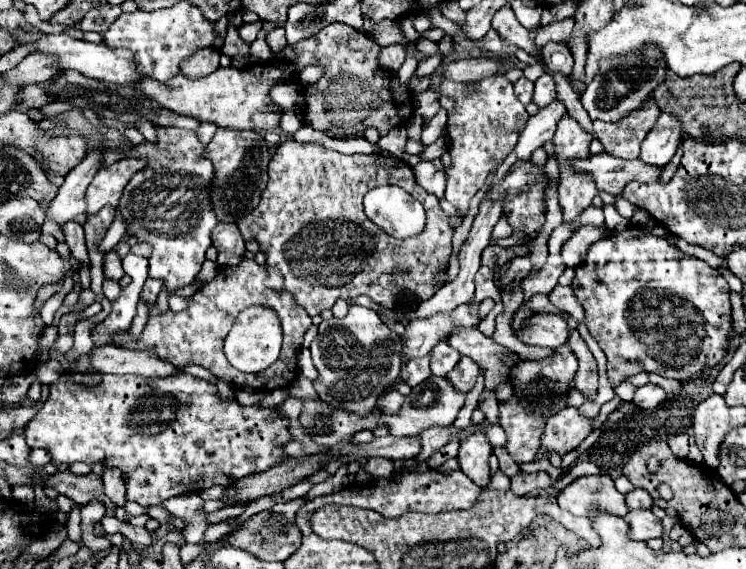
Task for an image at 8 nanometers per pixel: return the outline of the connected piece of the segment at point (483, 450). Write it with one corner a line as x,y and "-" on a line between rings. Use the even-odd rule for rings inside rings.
472,425
472,427
476,427
476,431
460,441
458,463
460,463
460,471
466,473
478,487
484,489
490,481
488,459
492,455
492,445
488,443
486,431
480,425

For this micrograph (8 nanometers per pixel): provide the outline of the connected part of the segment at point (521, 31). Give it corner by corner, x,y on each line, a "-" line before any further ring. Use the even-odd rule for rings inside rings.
504,5
500,11
496,11
494,19
492,19
492,27
500,33
500,37
504,37
510,45
518,45
520,49
524,49
528,55
536,55
540,57
540,53
536,51
534,41
530,41
530,33
526,27
522,27
516,19
514,13
508,11
508,5

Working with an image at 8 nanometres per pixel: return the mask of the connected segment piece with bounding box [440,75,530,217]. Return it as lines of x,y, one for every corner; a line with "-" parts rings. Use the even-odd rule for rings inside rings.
492,75
480,81
456,83
442,81
440,95
446,95
454,101
452,111
448,113
448,139
450,139
450,159
452,165
444,169
446,173
446,201
450,201
456,211
466,217
470,199
482,189
488,175
496,169
500,161
516,147
518,135
526,127
528,113
524,105
516,99
512,83
504,75

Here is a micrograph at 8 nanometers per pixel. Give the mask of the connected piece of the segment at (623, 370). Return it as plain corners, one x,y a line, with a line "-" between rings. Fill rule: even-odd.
626,229
614,237
602,237
600,241
596,241
590,251
588,251
588,257
586,261
582,263
582,267
576,269
576,277
572,281
572,289
578,297
578,301
582,303
584,311
586,311
586,327
590,331
590,335
598,341
600,349
606,353
606,359
608,359
608,377
614,381
614,383
622,383
626,375
634,375
634,373
640,373
640,371
646,371
646,373
658,373
662,377
670,377
670,379
678,379
678,381
688,381
692,377
696,377
702,369
706,367
712,367
712,365
718,365
722,361
722,357
726,355
728,351
728,335
730,335
730,287
726,283
726,279
716,271
712,269
708,263
696,259
696,257
690,257
686,253
682,253
678,247
672,247
666,239
662,237
654,237
648,229
644,231
632,231
632,229

